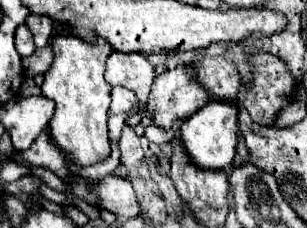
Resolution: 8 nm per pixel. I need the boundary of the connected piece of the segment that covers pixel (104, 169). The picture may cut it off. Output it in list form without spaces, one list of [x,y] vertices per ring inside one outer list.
[[[111,145],[111,153],[106,160],[84,168],[69,162],[67,168],[71,173],[84,178],[103,179],[111,174],[119,166],[120,162],[121,152],[118,145]]]

